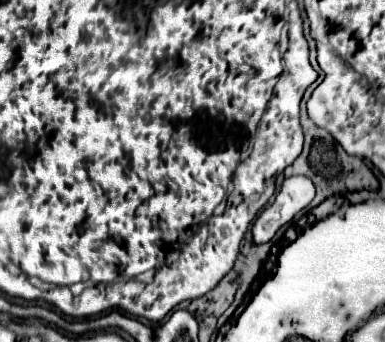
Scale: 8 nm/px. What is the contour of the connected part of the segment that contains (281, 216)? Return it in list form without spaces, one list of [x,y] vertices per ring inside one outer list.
[[[304,175],[288,177],[282,183],[280,193],[276,195],[274,203],[266,207],[260,213],[260,217],[254,221],[252,243],[254,245],[268,243],[276,235],[276,231],[282,225],[286,225],[300,209],[304,209],[314,197],[316,197],[316,187],[308,177]]]

